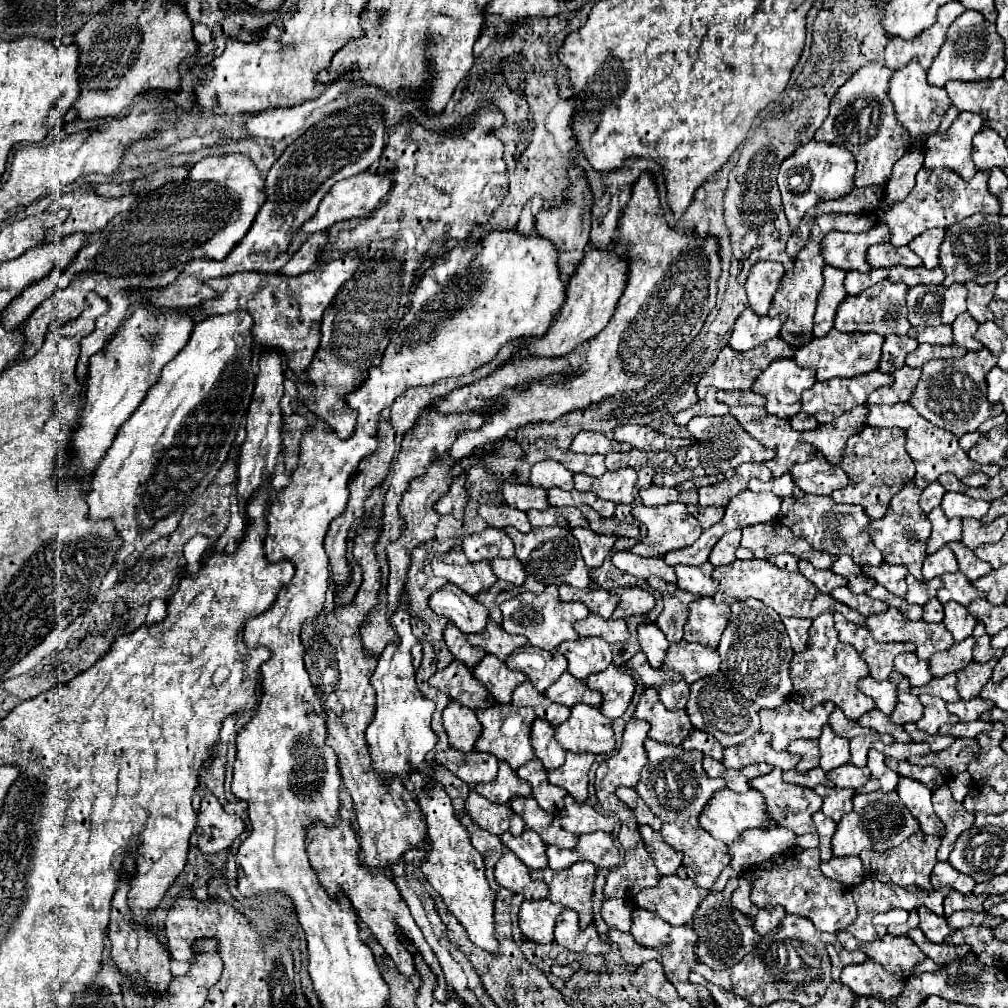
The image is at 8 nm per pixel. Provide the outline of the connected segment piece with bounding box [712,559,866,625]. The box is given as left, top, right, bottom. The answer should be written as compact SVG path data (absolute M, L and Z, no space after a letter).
M764 559L734 561L730 565L714 567L712 575L714 575L714 579L718 579L718 591L712 597L714 603L718 603L718 605L720 603L732 605L734 601L744 601L744 599L752 597L752 599L762 601L766 607L772 607L774 611L778 611L780 617L816 619L824 611L840 611L848 621L852 621L856 625L866 623L866 619L860 613L856 613L854 609L846 607L844 603L838 603L830 595L824 595L816 587L812 587L812 583L808 583L804 579L804 575L800 575L800 571L784 571L784 569L778 569L776 565L772 565L770 561L764 561Z

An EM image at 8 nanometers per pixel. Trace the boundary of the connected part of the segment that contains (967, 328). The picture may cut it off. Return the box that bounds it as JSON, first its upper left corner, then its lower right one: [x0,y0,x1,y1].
[952,315,984,351]

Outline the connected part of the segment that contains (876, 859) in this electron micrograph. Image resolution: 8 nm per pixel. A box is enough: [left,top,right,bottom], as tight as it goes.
[864,831,940,891]

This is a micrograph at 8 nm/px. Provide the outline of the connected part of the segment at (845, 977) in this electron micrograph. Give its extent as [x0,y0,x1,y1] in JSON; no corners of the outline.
[840,959,904,999]

